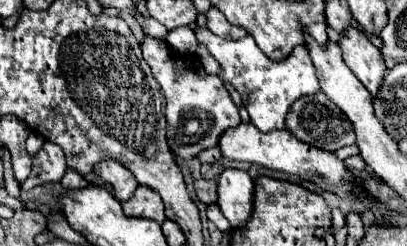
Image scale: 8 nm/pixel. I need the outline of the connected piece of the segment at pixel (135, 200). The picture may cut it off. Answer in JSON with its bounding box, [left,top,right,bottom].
[123,185,165,225]

